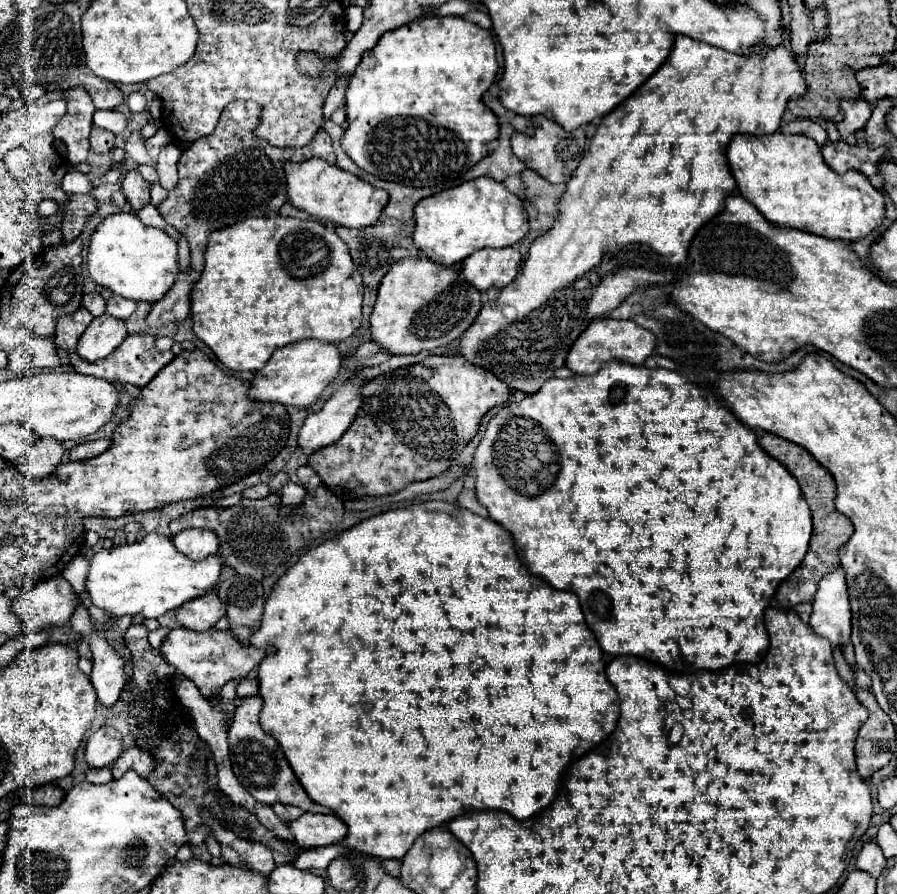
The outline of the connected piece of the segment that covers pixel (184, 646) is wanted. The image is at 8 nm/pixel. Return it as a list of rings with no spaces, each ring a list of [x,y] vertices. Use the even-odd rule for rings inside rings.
[[[176,627],[170,631],[170,635],[160,645],[162,657],[170,665],[174,665],[182,677],[194,681],[194,685],[198,687],[198,691],[204,697],[218,695],[220,689],[224,687],[224,683],[228,683],[230,679],[234,679],[234,681],[244,679],[272,651],[274,651],[274,647],[256,649],[252,645],[240,645],[238,637],[230,629],[228,631],[210,629],[204,633],[198,633],[198,631],[186,629],[186,627]]]

